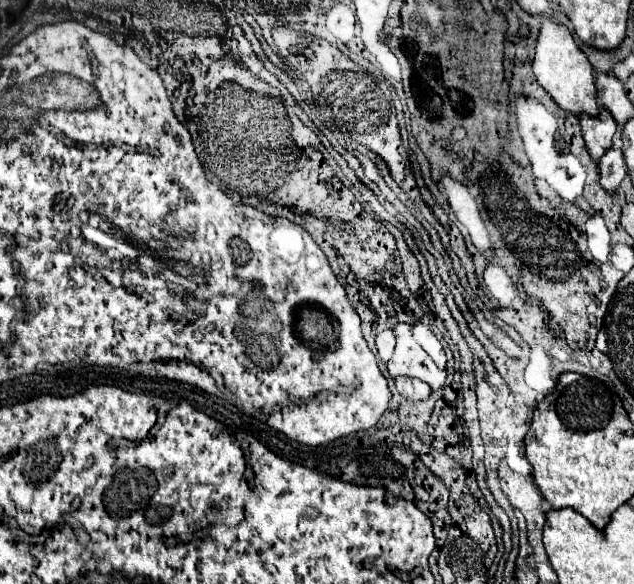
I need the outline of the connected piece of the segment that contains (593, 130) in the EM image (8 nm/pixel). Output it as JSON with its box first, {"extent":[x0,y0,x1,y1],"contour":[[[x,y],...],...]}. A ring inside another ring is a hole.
{"extent":[579,110,617,164],"contour":[[[603,110],[597,118],[583,114],[579,118],[579,122],[581,122],[581,132],[583,132],[587,152],[599,164],[603,152],[607,152],[607,148],[611,148],[611,138],[617,132],[617,124],[607,110]]]}

